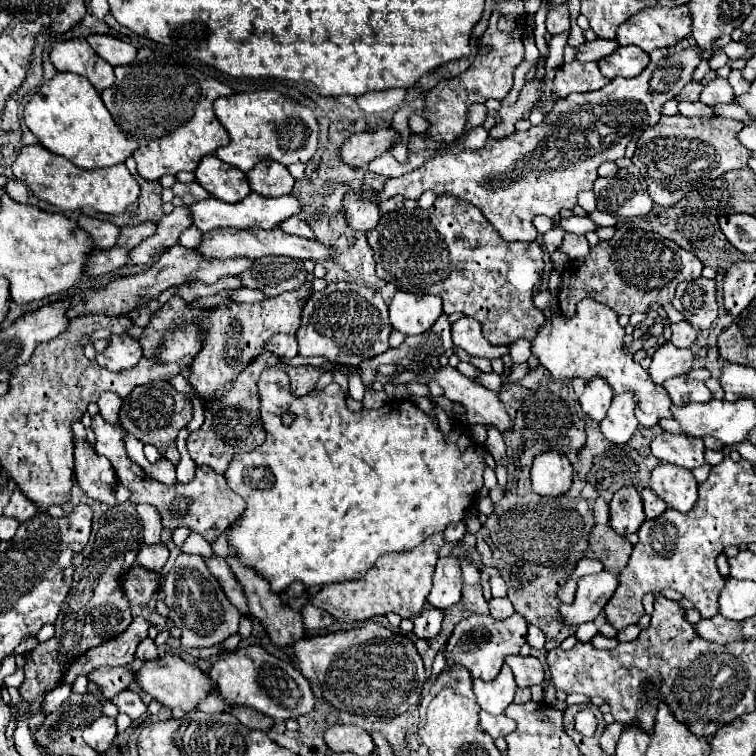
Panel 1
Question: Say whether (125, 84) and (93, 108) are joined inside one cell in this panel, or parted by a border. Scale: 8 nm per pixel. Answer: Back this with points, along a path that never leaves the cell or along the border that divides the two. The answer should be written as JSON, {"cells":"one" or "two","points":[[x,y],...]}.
{"cells":"two","points":[[100,93],[102,102],[110,111],[118,128],[122,130],[126,138],[133,140],[137,144],[137,150],[133,156]]}

